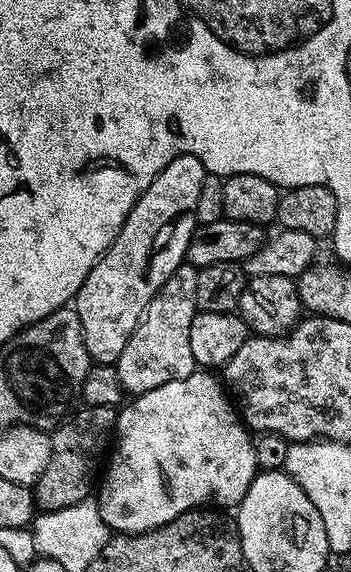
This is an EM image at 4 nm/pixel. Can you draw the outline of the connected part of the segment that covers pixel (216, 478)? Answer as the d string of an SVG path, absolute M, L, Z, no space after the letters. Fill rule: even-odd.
M195 372L183 380L171 380L151 392L136 395L132 401L120 407L115 445L95 494L97 508L110 531L142 534L166 526L183 512L206 504L217 508L236 508L241 505L243 496L247 496L247 488L251 488L259 473L255 460L255 438L234 403L227 397L222 383L218 379L217 383L209 374L212 373Z

